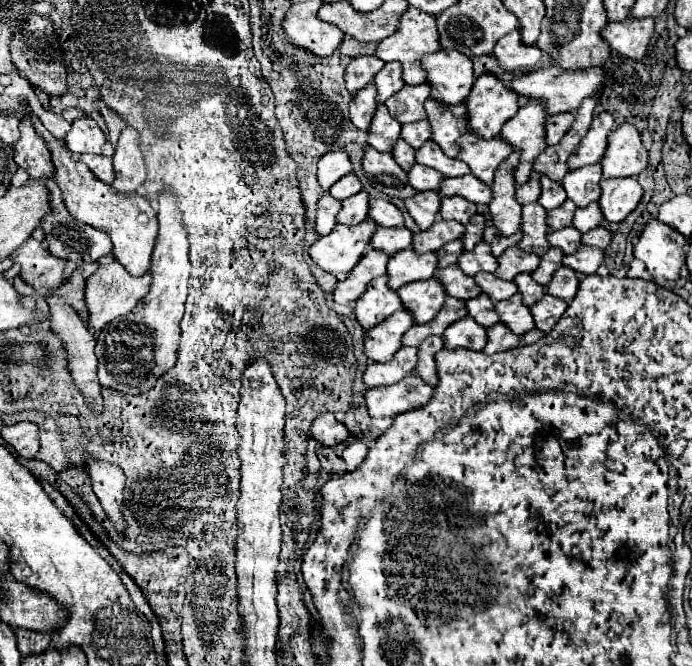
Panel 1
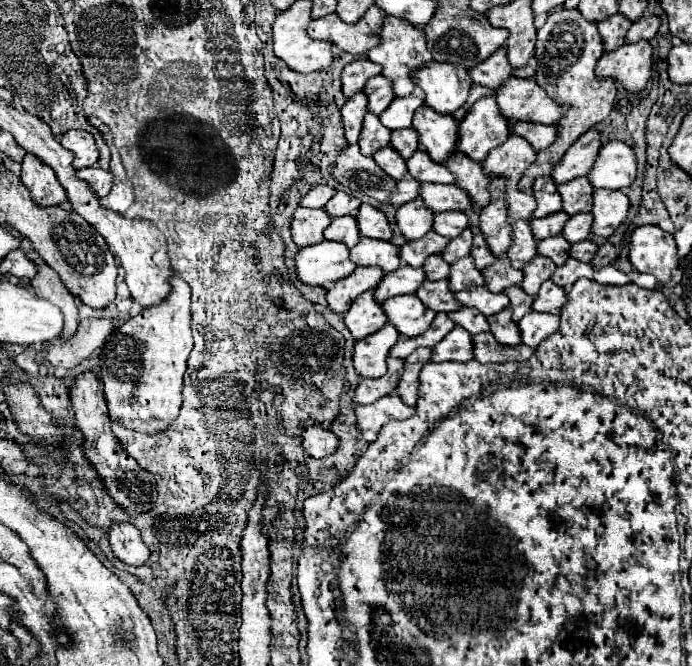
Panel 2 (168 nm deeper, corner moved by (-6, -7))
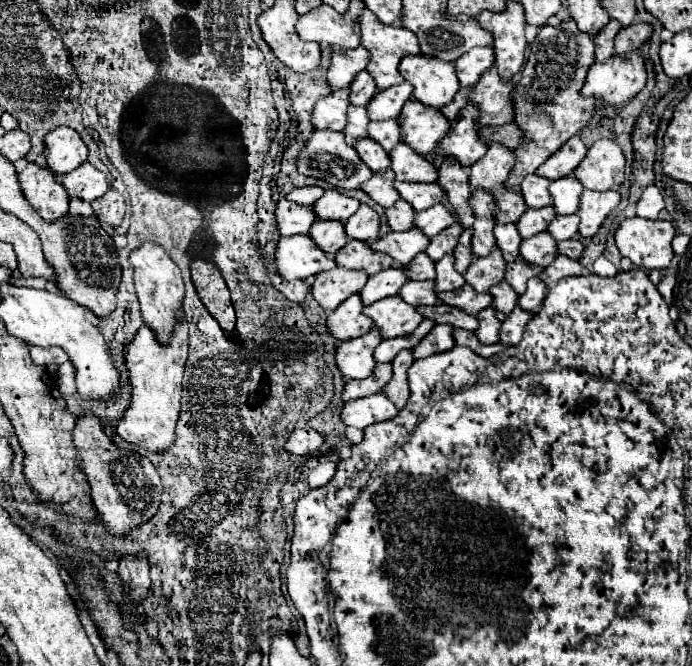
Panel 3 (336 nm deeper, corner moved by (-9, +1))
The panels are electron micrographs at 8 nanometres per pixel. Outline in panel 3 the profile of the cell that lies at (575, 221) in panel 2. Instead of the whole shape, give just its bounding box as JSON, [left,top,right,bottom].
[546,214,578,242]

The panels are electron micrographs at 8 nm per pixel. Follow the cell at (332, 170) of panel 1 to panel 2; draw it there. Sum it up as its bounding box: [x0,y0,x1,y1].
[301,184,337,208]

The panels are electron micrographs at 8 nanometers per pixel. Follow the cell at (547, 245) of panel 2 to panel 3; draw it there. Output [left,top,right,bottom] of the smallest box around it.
[520,232,556,268]

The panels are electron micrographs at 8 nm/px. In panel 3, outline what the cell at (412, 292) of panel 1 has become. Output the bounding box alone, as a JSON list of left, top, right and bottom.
[362,296,422,338]

